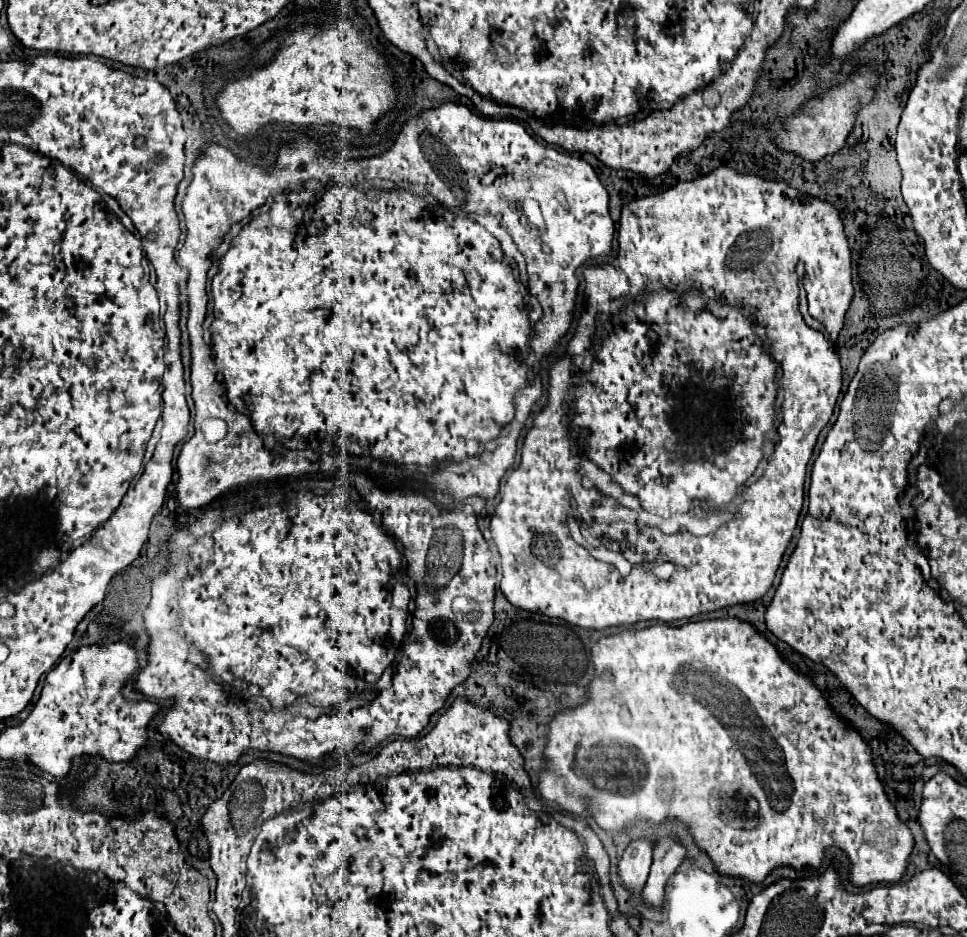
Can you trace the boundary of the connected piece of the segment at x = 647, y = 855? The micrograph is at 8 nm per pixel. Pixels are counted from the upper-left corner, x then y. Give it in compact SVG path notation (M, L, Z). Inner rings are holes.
M638 838L634 840L624 856L620 858L618 862L618 876L622 880L622 886L632 894L632 896L638 896L642 894L642 888L644 888L644 882L648 878L648 870L650 870L650 864L652 864L652 846L648 842L648 838Z

